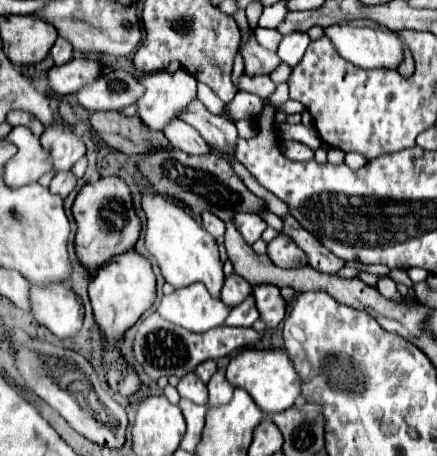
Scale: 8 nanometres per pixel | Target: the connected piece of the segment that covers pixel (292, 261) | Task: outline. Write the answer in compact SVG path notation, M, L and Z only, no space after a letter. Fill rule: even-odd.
M283 234L267 244L267 256L279 268L299 268L307 264L307 256L303 254L303 250L299 250L299 246L295 246L295 242Z

